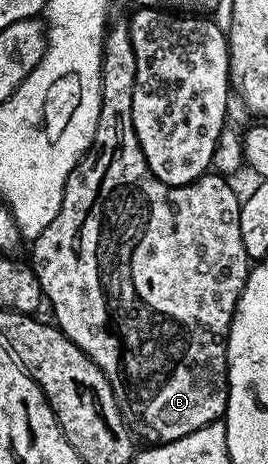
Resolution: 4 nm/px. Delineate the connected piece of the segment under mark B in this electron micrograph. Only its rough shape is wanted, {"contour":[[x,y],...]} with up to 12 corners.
{"contour":[[128,21],[31,269],[130,431],[224,419],[242,199],[135,136]]}

